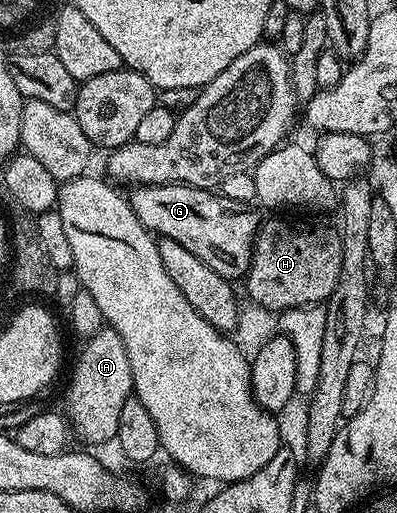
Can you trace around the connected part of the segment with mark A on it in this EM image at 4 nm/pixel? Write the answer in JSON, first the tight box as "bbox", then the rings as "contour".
{"bbox":[67,328,133,444],"contour":[[[104,328],[98,330],[91,338],[82,343],[83,351],[79,354],[79,359],[75,362],[75,371],[71,374],[71,383],[67,386],[67,402],[71,405],[69,421],[74,433],[79,434],[90,444],[103,443],[113,440],[117,436],[117,423],[121,420],[121,407],[125,400],[132,397],[133,376],[129,368],[129,352],[125,348],[125,340],[115,330]]]}

